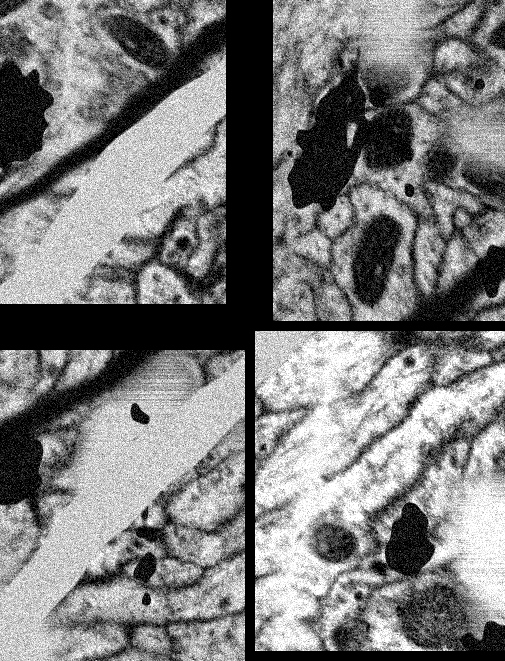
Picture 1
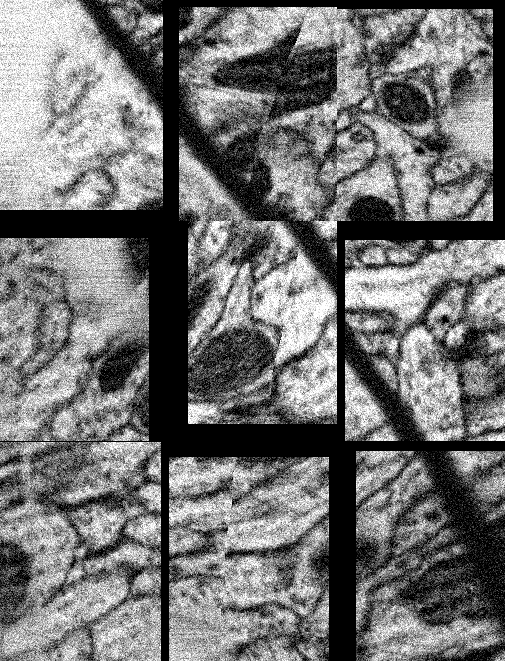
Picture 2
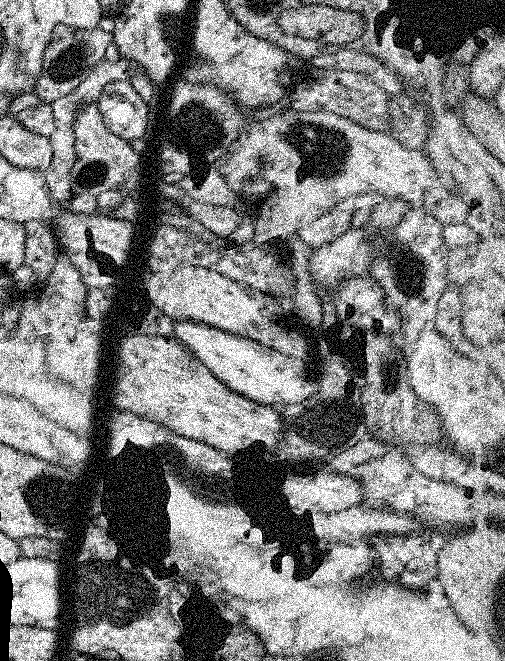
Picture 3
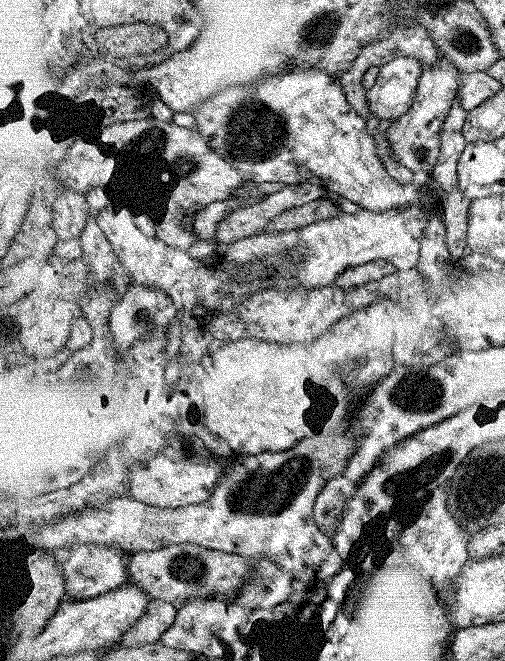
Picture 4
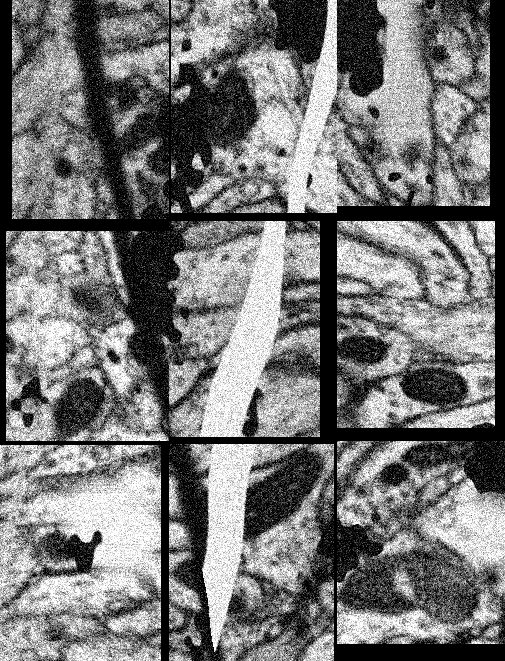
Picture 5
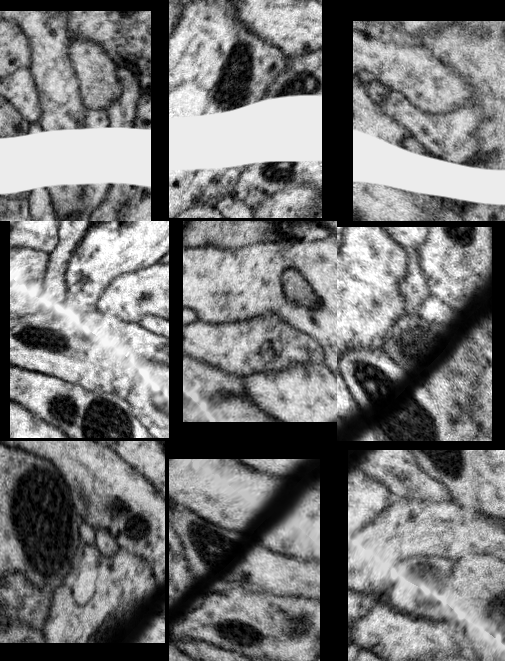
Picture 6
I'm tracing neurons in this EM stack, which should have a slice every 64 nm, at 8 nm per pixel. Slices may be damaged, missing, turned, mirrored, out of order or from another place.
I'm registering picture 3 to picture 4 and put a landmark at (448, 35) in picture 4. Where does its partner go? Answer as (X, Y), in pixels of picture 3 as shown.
(77, 61)

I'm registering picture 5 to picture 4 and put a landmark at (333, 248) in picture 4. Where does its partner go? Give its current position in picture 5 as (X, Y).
(249, 260)

